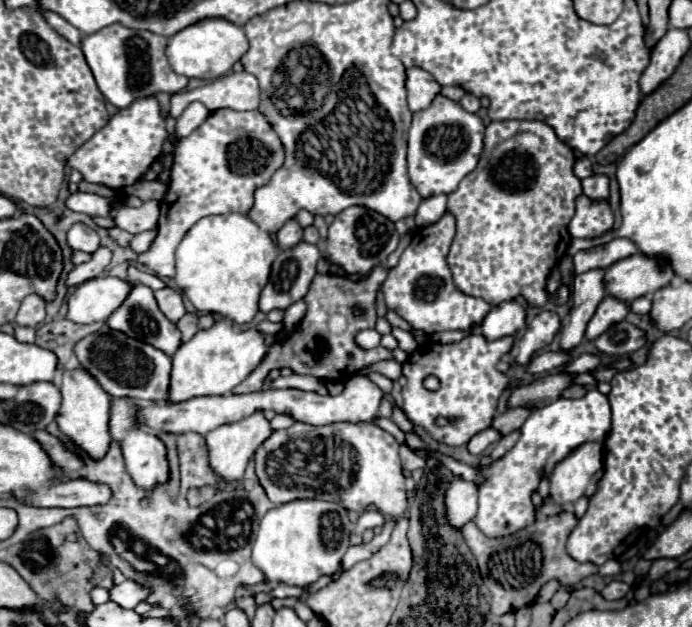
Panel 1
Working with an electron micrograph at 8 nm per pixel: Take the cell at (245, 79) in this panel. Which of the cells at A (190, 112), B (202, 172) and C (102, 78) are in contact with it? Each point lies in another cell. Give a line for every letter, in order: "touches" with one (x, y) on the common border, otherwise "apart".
A: touches (192, 102)
B: touches (233, 109)
C: touches (179, 91)

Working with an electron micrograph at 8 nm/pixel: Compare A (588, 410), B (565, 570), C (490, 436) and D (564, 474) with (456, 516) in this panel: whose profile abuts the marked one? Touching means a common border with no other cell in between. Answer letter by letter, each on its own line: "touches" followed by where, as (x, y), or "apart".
A: touches (477, 503)
B: touches (466, 522)
C: apart
D: apart

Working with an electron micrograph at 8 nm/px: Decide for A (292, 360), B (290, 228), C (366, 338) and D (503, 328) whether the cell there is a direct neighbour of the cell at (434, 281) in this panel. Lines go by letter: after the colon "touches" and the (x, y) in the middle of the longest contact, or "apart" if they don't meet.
A: touches (383, 281)
B: apart
C: apart
D: touches (486, 314)

